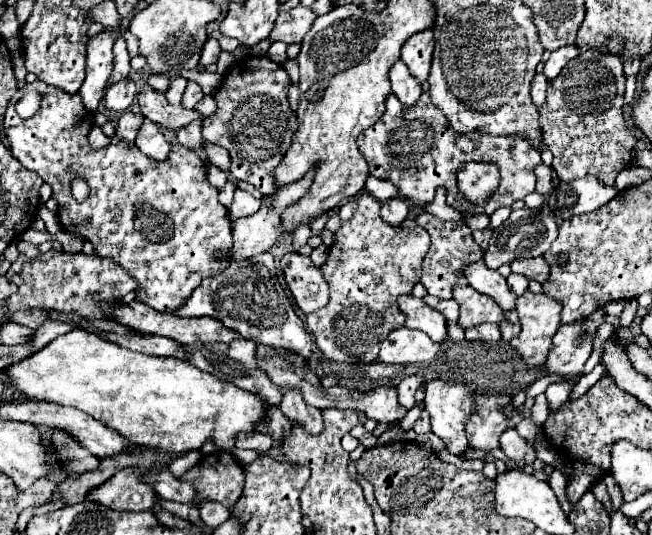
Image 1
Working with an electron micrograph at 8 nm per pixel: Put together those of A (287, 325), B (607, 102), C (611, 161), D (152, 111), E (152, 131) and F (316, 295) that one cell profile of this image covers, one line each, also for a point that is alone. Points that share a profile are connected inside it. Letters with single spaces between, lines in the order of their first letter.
A
B C
D
E
F

